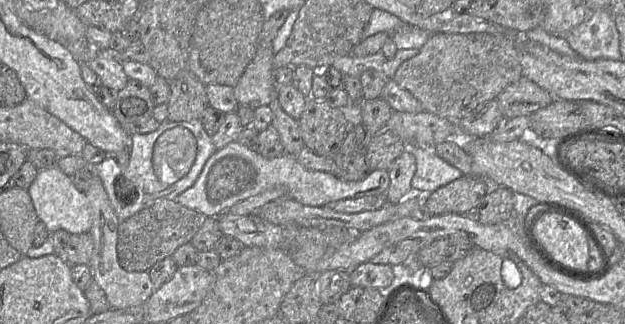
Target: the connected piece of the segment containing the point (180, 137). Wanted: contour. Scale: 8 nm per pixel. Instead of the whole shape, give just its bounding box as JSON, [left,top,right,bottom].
[95,119,218,222]

